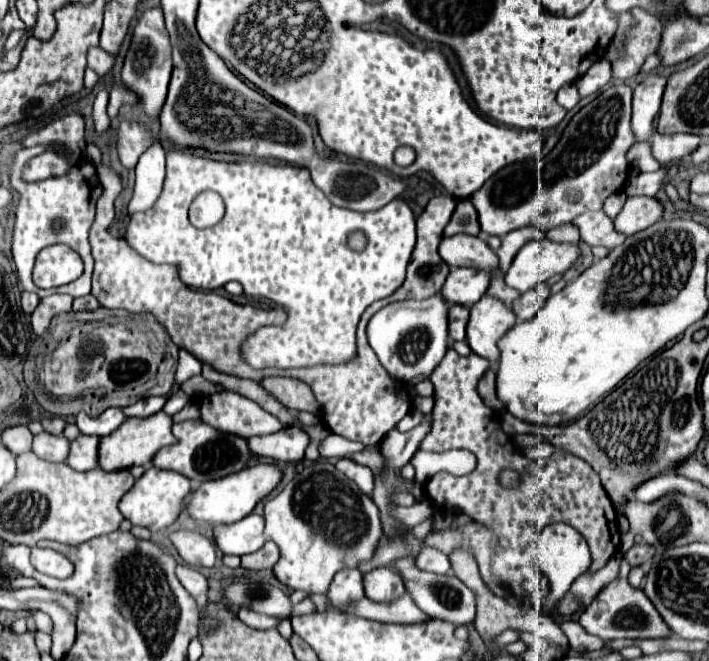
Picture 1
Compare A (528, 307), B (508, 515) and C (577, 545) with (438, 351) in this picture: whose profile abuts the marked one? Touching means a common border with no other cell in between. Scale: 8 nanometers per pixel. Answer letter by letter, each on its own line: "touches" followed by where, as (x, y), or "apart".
A: apart
B: touches (439, 362)
C: apart

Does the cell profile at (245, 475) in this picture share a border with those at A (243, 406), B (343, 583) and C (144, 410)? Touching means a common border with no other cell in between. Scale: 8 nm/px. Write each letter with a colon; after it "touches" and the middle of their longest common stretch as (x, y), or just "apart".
A: apart
B: apart
C: apart

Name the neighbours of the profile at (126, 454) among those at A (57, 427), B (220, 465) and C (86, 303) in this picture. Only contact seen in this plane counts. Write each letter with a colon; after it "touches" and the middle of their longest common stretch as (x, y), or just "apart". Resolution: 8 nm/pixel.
A: apart
B: touches (167, 445)
C: apart

